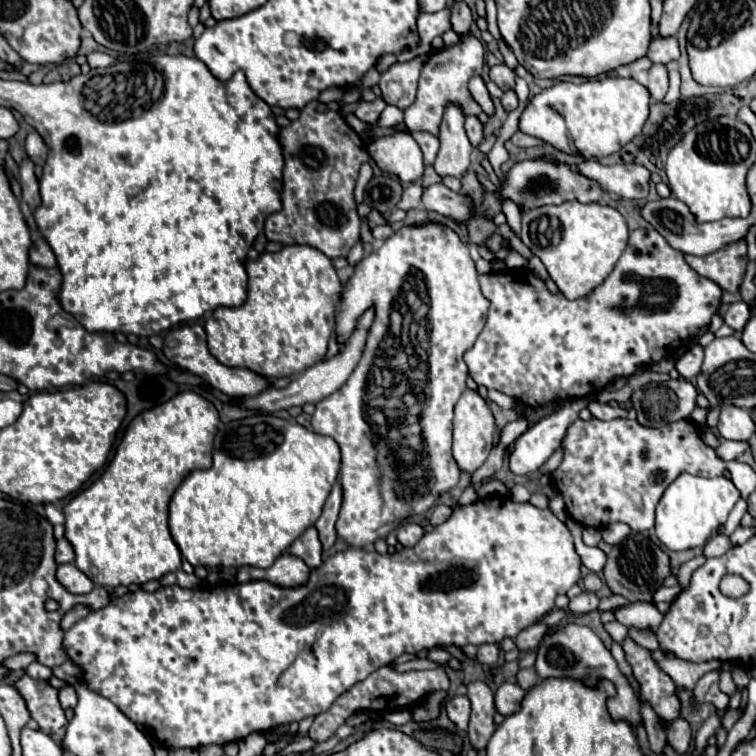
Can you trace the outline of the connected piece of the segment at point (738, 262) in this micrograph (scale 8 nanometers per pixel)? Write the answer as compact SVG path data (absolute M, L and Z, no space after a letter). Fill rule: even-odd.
M746 241L730 243L724 249L710 253L710 255L704 255L704 257L686 255L686 263L698 275L714 281L724 291L738 293L740 285L744 281L744 275L746 275L746 267L748 267Z

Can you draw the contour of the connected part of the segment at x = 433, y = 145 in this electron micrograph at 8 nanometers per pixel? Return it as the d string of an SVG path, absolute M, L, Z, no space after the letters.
M414 131L412 137L416 139L416 143L420 145L424 153L424 165L430 167L434 163L434 157L438 155L438 137L434 137L432 133L424 133L424 131Z

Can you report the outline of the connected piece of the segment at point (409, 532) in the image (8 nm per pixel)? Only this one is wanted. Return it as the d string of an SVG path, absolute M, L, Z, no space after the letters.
M404 523L404 525L400 525L398 531L396 531L396 537L398 537L398 541L400 541L404 547L416 545L422 535L424 535L424 531L422 531L422 527L416 525L416 523Z

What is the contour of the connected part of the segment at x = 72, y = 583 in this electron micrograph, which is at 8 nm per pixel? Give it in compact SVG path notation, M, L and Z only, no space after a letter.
M66 563L66 565L58 565L56 571L58 581L70 591L70 593L90 593L94 589L94 583L74 565L74 563Z

